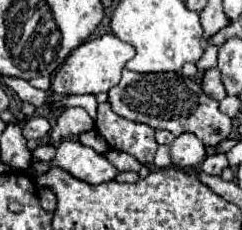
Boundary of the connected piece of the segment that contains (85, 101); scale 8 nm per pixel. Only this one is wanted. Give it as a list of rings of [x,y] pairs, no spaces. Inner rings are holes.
[[[71,95],[71,97],[63,97],[61,101],[55,101],[49,105],[49,109],[59,109],[59,107],[83,107],[94,121],[97,118],[95,95]]]

